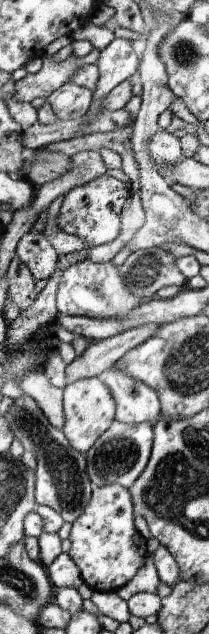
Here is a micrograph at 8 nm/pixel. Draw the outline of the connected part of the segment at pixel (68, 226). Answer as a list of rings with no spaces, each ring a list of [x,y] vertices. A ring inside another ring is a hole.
[[[105,174],[99,176],[89,187],[67,193],[61,204],[58,227],[70,235],[80,237],[90,247],[112,242],[120,234],[120,218],[131,193],[131,189],[122,181]]]

